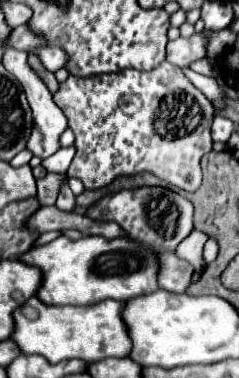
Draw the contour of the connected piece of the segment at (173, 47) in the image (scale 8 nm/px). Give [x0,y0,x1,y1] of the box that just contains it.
[166,34,206,68]

